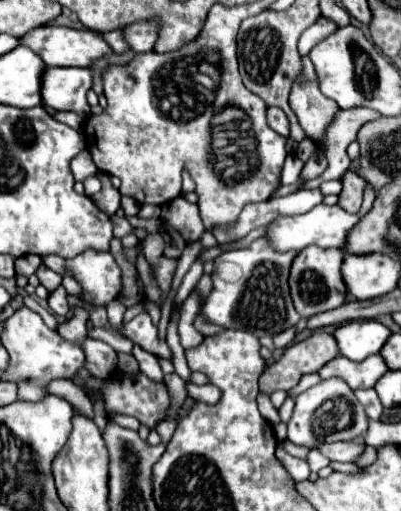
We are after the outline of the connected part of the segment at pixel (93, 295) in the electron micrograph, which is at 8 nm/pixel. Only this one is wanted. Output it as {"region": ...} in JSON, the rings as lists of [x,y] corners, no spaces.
{"region":[[[82,251],[82,255],[76,255],[74,259],[62,259],[58,255],[48,255],[44,259],[44,265],[52,271],[64,275],[66,271],[72,273],[72,277],[80,283],[82,295],[80,301],[92,305],[92,307],[106,307],[110,301],[118,299],[122,291],[122,267],[116,263],[116,257],[110,251]]]}

